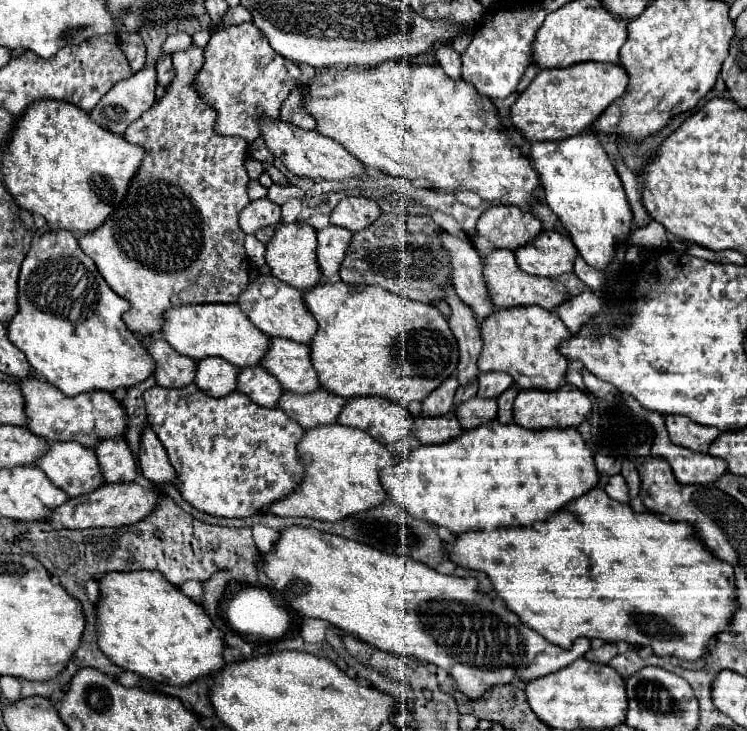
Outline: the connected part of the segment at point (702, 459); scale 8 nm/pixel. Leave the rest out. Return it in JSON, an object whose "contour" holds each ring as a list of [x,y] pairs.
{"contour":[[[645,412],[645,416],[639,416],[639,420],[651,424],[651,454],[665,458],[681,484],[711,484],[727,472],[727,462],[723,462],[721,458],[699,454],[671,444],[665,428],[665,418],[659,412]]]}

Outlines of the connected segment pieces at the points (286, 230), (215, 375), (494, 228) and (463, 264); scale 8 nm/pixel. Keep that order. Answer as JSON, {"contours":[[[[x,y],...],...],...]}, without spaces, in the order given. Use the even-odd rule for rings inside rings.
{"contours":[[[[293,222],[293,224],[279,224],[277,226],[277,232],[275,236],[271,238],[271,244],[267,244],[267,264],[271,266],[273,274],[283,280],[285,284],[305,292],[305,290],[311,290],[315,288],[317,284],[321,284],[325,278],[323,274],[319,272],[319,264],[315,260],[315,246],[317,246],[317,240],[315,240],[315,230],[303,222]]],[[[203,358],[197,362],[195,384],[209,396],[227,396],[237,390],[239,368],[223,358]]],[[[491,206],[477,224],[477,232],[481,236],[485,236],[487,240],[491,240],[497,248],[507,248],[507,250],[515,250],[521,248],[523,244],[529,244],[529,240],[535,240],[535,236],[539,236],[539,232],[543,232],[541,220],[533,214],[533,212],[523,212],[521,208],[515,206]]],[[[443,232],[441,242],[451,256],[453,266],[453,286],[457,296],[473,310],[477,322],[483,322],[495,306],[487,296],[487,286],[483,284],[483,260],[471,244],[465,240]]]]}

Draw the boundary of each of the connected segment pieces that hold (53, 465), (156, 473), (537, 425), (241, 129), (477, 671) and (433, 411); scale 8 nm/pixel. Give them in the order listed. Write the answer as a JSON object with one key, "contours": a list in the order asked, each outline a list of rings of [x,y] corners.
{"contours":[[[[75,442],[51,444],[49,452],[37,460],[37,468],[71,498],[93,492],[105,482],[95,452]]],[[[145,428],[141,438],[139,466],[143,476],[153,484],[175,484],[177,474],[167,458],[167,450],[159,442],[157,434],[151,428]]],[[[565,384],[555,392],[541,392],[541,390],[521,390],[515,398],[513,414],[515,424],[527,430],[545,430],[545,428],[577,428],[593,410],[593,402],[587,392]]],[[[245,22],[211,34],[209,44],[205,46],[205,64],[195,74],[195,92],[199,92],[199,98],[207,106],[215,108],[215,132],[219,132],[219,136],[241,136],[247,144],[251,144],[259,138],[259,124],[255,124],[255,116],[277,120],[281,102],[299,84],[299,76],[299,66],[279,56],[267,44],[267,38],[259,32],[259,28]]],[[[289,526],[281,532],[279,542],[271,552],[263,554],[261,568],[275,582],[275,590],[287,596],[287,604],[303,616],[321,618],[339,630],[353,632],[363,642],[383,652],[395,652],[401,656],[417,658],[437,668],[443,668],[457,684],[459,692],[471,700],[481,698],[495,686],[511,684],[513,680],[535,680],[557,672],[571,662],[585,656],[591,648],[591,640],[579,638],[571,648],[559,648],[549,644],[535,630],[527,628],[519,616],[515,616],[499,596],[481,594],[475,578],[445,576],[423,562],[409,556],[395,556],[379,552],[367,544],[347,540],[335,534],[319,532],[315,528]]],[[[447,378],[435,392],[431,392],[423,400],[421,416],[443,416],[443,414],[447,414],[453,406],[453,396],[455,396],[457,386],[459,386],[457,378]]]]}

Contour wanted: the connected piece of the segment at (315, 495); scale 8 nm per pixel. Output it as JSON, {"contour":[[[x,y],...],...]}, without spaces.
{"contour":[[[341,424],[307,430],[297,450],[299,458],[305,464],[305,480],[291,496],[269,506],[269,512],[275,516],[309,516],[315,520],[335,522],[345,520],[355,512],[375,508],[387,498],[387,492],[383,490],[379,480],[379,472],[385,466],[393,466],[399,462],[367,432]]]}

